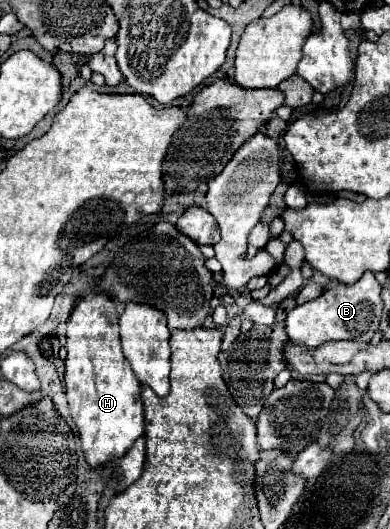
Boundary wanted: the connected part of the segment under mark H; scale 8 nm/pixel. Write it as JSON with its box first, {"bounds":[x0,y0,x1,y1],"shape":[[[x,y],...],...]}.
{"bounds":[64,293,144,469],"shape":[[[90,293],[76,303],[68,321],[66,351],[68,357],[66,357],[66,373],[64,373],[64,391],[66,391],[70,415],[80,433],[86,463],[92,469],[96,469],[114,457],[122,457],[126,449],[130,449],[134,441],[144,435],[144,409],[140,403],[142,385],[134,377],[130,363],[122,353],[120,335],[118,335],[118,315],[112,299],[108,299],[102,293]]]}

